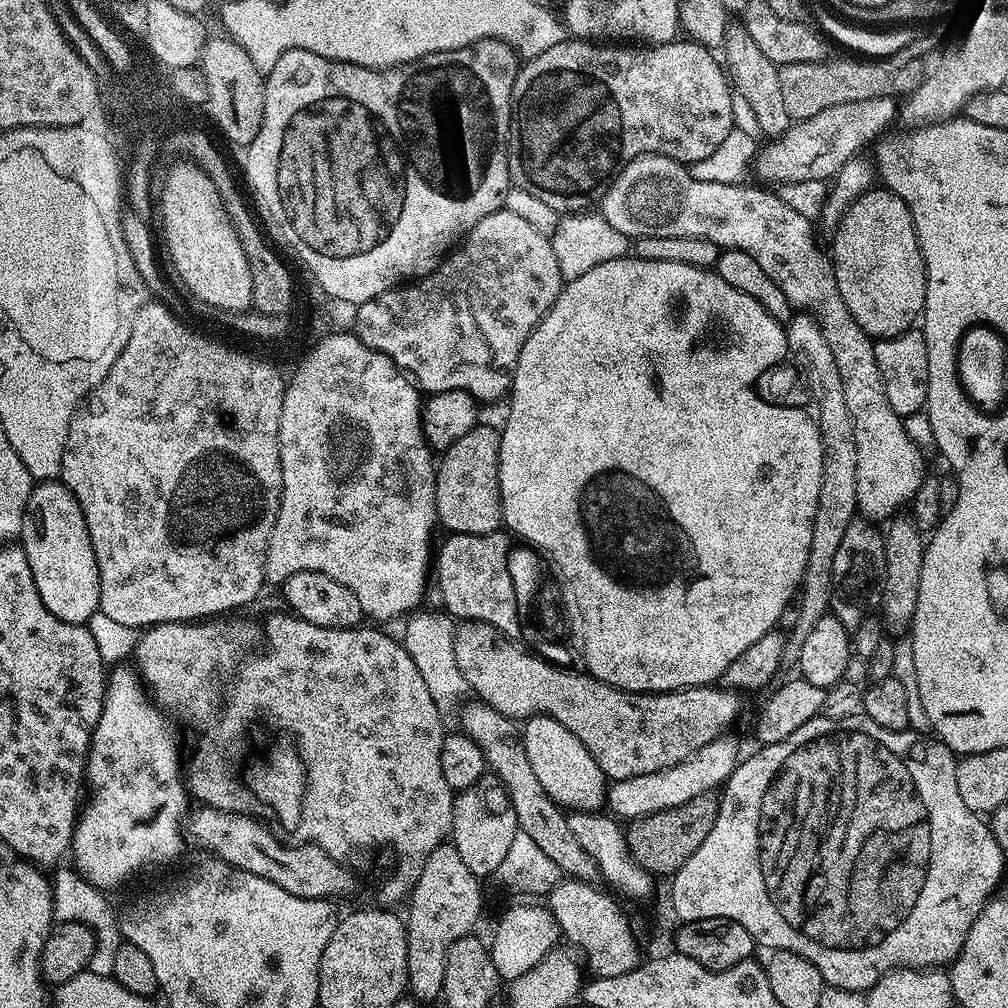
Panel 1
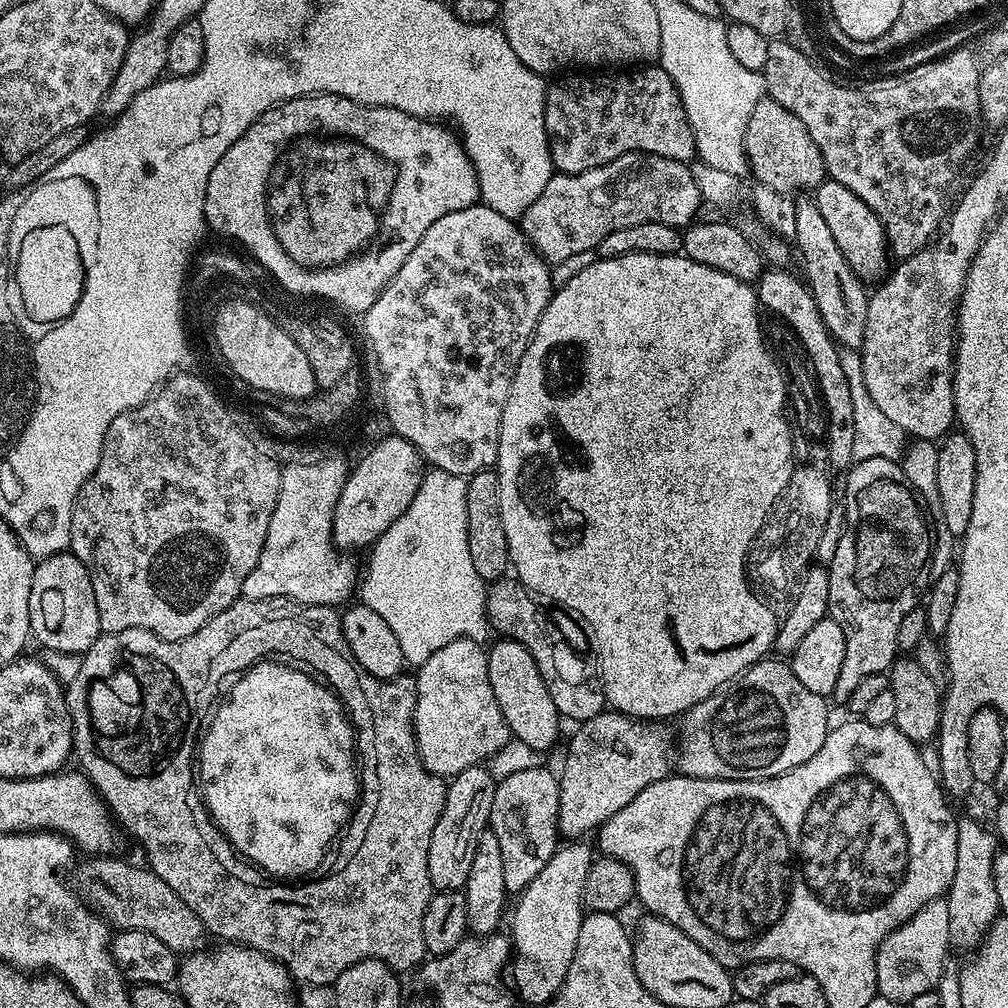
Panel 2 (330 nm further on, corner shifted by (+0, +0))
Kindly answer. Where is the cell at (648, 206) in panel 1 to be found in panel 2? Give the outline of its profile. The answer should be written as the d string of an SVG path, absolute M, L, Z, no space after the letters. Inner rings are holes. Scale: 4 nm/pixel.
M631 152L622 154L622 158L614 158L614 162L606 162L600 168L573 176L565 172L553 174L550 182L546 182L546 190L542 190L542 194L538 194L534 202L530 202L518 223L532 247L553 266L571 255L599 249L606 234L614 234L614 230L626 230L626 226L642 226L642 222L662 222L666 226L683 229L697 219L696 211L699 208L702 208L700 191L692 177L691 167L685 161L671 160L649 152Z

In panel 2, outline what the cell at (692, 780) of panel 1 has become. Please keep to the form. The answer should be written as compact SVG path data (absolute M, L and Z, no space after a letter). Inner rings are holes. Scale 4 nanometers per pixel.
M584 842L565 844L568 845L565 848L564 845L559 847L550 862L546 862L546 866L542 866L540 873L528 883L527 888L519 893L517 900L520 901L516 909L514 904L510 912L510 939L514 949L510 960L510 984L515 995L519 999L521 996L528 1004L547 1005L560 991L568 977L570 962L574 962L578 930L586 915L584 887L594 853Z

